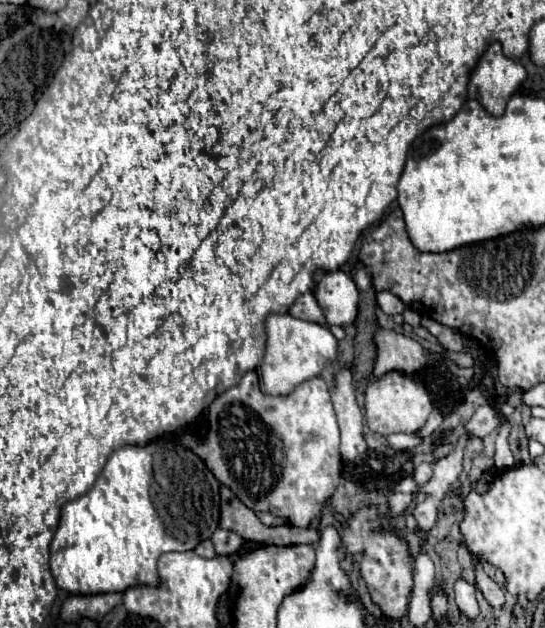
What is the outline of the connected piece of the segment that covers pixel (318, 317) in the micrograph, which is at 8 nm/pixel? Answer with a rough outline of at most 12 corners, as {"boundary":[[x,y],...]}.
{"boundary":[[305,293],[289,307],[289,315],[305,321],[325,323],[313,297]]}

